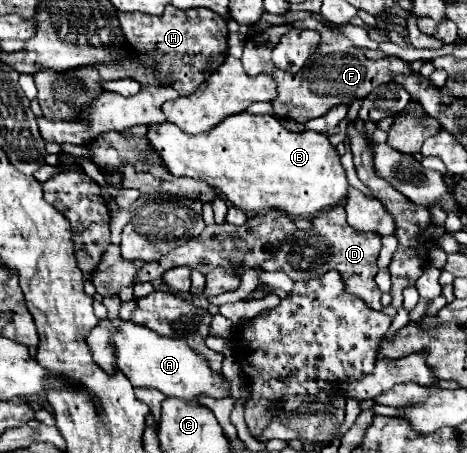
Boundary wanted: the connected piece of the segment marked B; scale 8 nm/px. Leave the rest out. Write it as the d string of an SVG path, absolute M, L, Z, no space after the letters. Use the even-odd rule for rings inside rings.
M240 112L222 120L216 128L204 134L186 134L178 126L164 122L150 126L148 130L150 144L162 154L166 168L174 176L190 176L208 182L212 188L222 192L230 204L238 206L244 212L260 212L268 208L286 210L290 216L314 216L322 210L334 208L348 196L348 178L346 170L340 164L338 150L330 144L326 134L304 130L304 132L290 132L282 126L282 122L270 114L254 116L248 112Z

